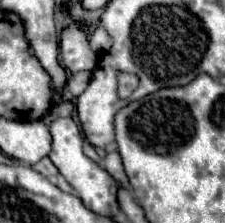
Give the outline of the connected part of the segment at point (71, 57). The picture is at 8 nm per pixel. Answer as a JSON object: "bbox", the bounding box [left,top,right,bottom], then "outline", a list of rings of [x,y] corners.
{"bbox":[61,25,97,73],"outline":[[[71,25],[71,27],[63,29],[61,55],[63,55],[63,67],[71,73],[93,69],[93,59],[97,63],[97,55],[89,49],[85,31],[79,29],[79,25]]]}

